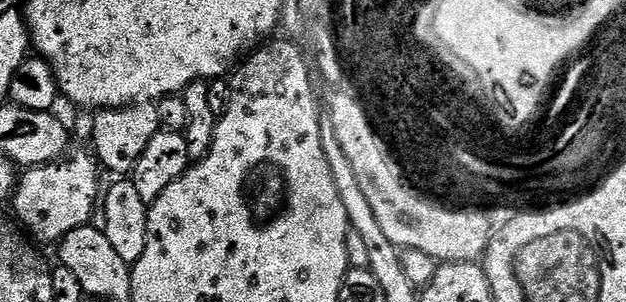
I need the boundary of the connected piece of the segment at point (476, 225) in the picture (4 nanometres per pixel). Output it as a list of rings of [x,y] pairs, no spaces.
[[[342,91],[336,92],[330,99],[328,117],[332,121],[332,129],[336,129],[340,149],[344,149],[344,157],[348,157],[348,165],[352,165],[360,181],[360,189],[364,189],[364,197],[368,197],[372,213],[376,213],[376,221],[380,221],[380,229],[384,229],[388,241],[392,241],[400,249],[428,253],[428,257],[442,263],[472,263],[481,260],[492,238],[490,223],[482,216],[485,214],[478,209],[455,209],[445,202],[435,201],[411,183],[390,144],[374,130],[374,124],[366,114],[365,106],[353,94],[351,95],[345,95]]]

